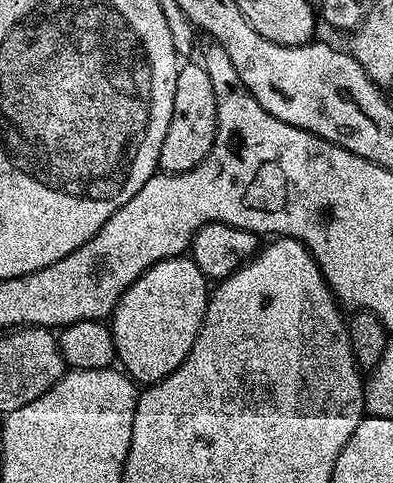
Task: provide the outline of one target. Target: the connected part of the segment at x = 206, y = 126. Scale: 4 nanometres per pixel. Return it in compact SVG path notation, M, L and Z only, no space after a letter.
M180 64L177 75L177 91L173 91L173 115L169 119L169 131L165 131L165 143L161 143L159 169L165 173L184 173L209 155L217 131L217 99L213 91L213 79L209 79L202 64Z

